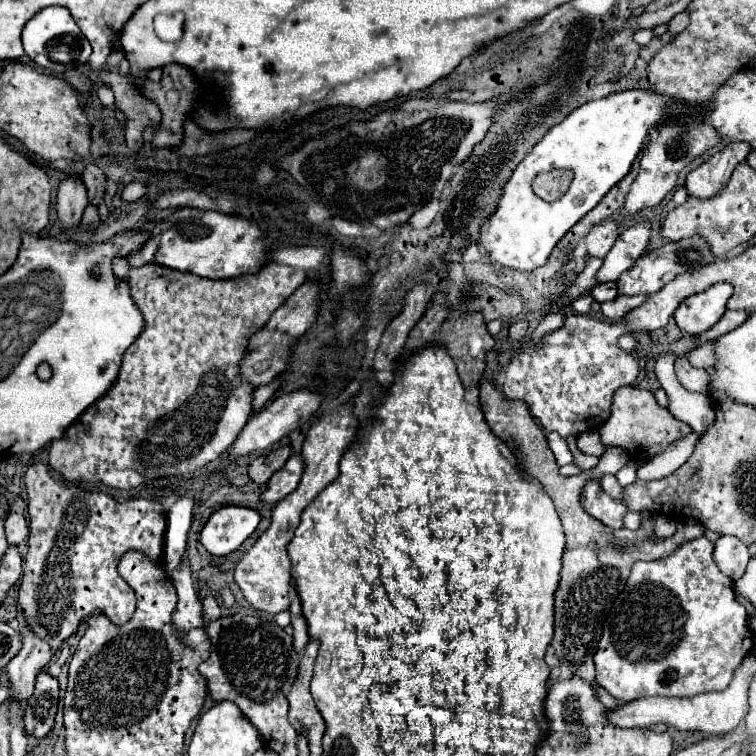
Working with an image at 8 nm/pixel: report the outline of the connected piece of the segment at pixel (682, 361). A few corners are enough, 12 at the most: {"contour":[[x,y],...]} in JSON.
{"contour":[[676,359],[678,381],[690,391],[712,393],[712,371]]}

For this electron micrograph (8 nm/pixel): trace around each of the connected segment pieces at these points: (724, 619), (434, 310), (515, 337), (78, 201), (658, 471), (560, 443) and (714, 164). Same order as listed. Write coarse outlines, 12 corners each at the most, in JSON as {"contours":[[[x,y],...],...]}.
{"contours":[[[706,537],[640,561],[594,655],[616,699],[726,689],[754,647]],[[432,295],[404,355],[440,343],[468,385],[478,385],[494,347],[484,317],[452,313]],[[517,321],[509,328],[512,341],[520,341],[526,335],[527,321]],[[82,179],[62,181],[56,211],[64,229],[88,207]],[[698,435],[672,443],[638,469],[638,479],[672,475],[694,451]],[[548,433],[548,445],[558,465],[572,463],[564,437]],[[732,141],[688,173],[688,195],[712,199],[750,145]]]}

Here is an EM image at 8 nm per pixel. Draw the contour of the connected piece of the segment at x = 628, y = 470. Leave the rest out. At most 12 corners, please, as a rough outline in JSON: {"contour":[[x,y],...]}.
{"contour":[[634,463],[626,465],[616,473],[622,487],[636,481]]}

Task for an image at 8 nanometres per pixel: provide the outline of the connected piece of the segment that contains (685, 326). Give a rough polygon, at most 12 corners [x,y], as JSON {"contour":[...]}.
{"contour":[[718,283],[674,311],[688,335],[708,331],[724,315],[732,287]]}

